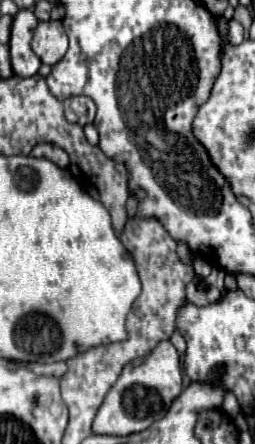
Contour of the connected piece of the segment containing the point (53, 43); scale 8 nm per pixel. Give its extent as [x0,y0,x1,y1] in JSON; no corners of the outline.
[32,20,68,66]

